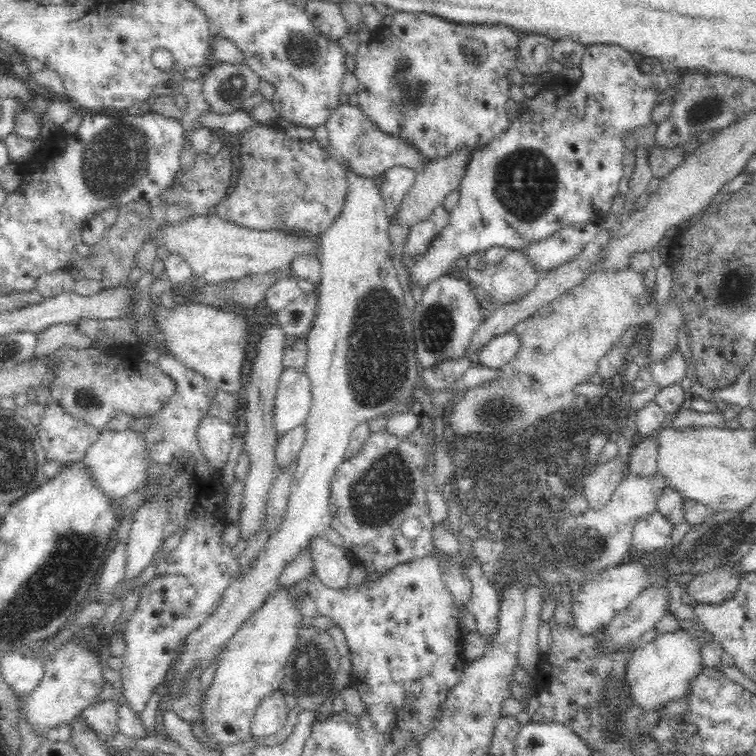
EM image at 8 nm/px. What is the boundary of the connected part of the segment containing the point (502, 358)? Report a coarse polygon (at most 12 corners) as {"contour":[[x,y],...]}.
{"contour":[[514,334],[496,336],[479,351],[478,364],[500,368],[517,354]]}

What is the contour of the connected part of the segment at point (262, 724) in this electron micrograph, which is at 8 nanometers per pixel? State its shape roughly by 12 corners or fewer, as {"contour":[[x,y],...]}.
{"contour":[[280,689],[264,696],[250,718],[250,736],[276,736],[288,710]]}

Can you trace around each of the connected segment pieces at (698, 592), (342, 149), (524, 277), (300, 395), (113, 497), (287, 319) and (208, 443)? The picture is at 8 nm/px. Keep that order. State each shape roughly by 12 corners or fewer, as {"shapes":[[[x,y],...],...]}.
{"shapes":[[[724,566],[687,582],[688,598],[713,605],[732,598],[740,575]],[[357,106],[325,122],[347,170],[369,181],[392,166],[419,171],[410,145],[380,132]],[[507,249],[483,271],[449,265],[445,276],[482,286],[504,304],[539,280],[526,257]],[[283,369],[276,384],[273,428],[278,438],[305,425],[310,381]],[[132,429],[102,430],[78,464],[117,505],[138,490],[144,445]],[[317,296],[296,298],[277,311],[290,338],[307,335]],[[208,412],[197,424],[201,451],[221,470],[234,436],[230,420]]]}

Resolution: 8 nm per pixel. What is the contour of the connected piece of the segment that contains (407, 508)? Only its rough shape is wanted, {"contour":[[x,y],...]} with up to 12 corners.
{"contour":[[420,429],[371,433],[333,476],[331,526],[370,573],[434,558],[459,611],[459,552],[432,544]]}

